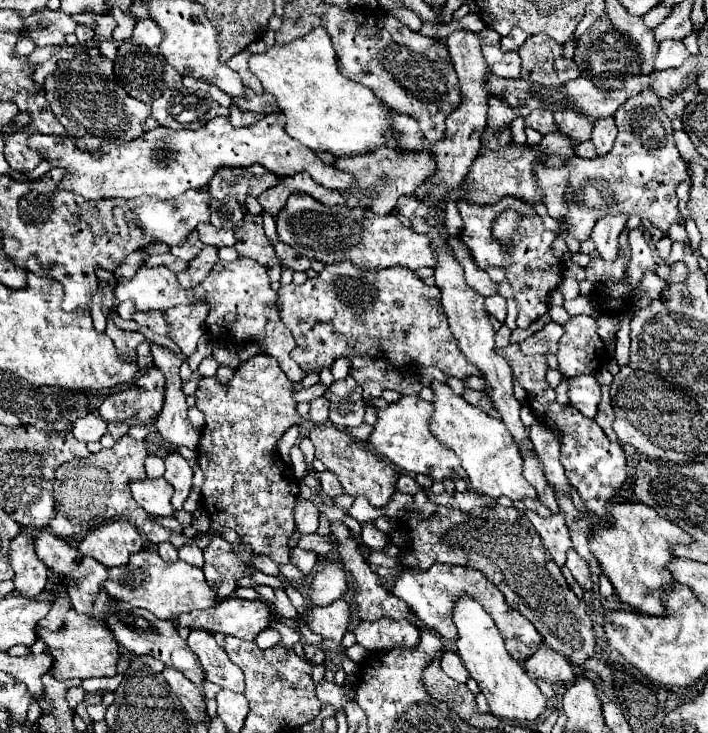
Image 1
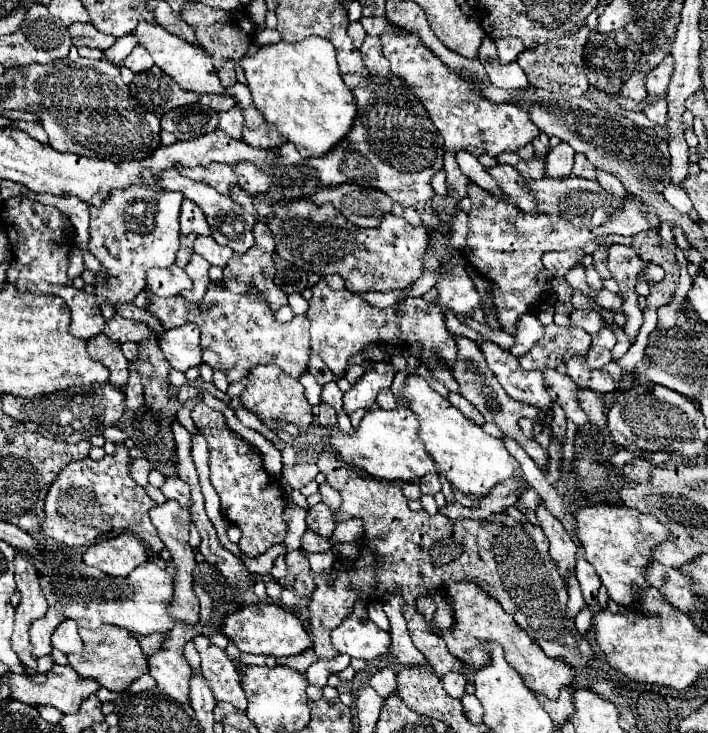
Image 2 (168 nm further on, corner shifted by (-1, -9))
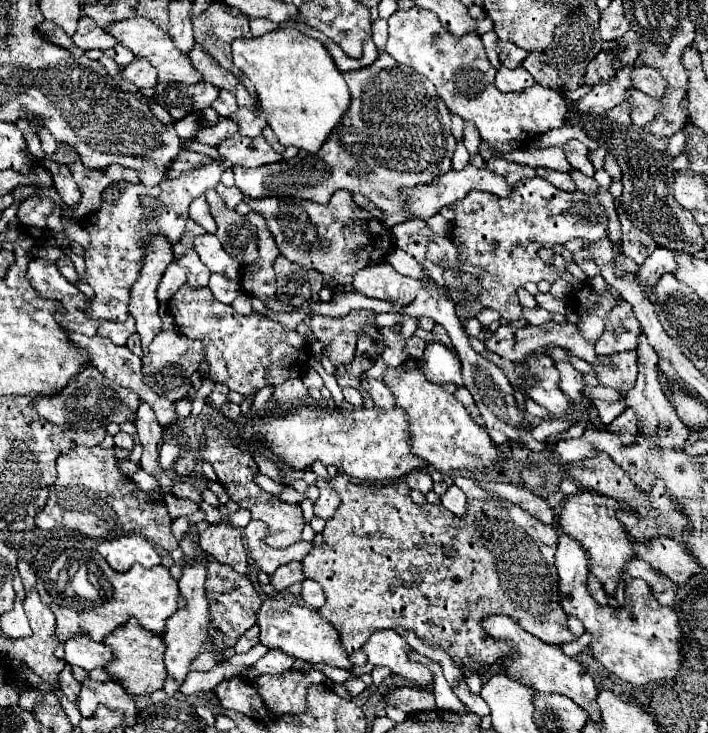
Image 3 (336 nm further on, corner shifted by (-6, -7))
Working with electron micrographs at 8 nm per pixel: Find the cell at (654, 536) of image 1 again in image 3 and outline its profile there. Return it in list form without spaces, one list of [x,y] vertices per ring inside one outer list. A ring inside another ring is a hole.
[[[582,492],[582,494],[572,494],[564,498],[562,502],[562,512],[558,514],[558,528],[566,534],[572,536],[582,544],[582,548],[588,554],[588,570],[594,578],[598,578],[606,590],[608,596],[614,596],[616,584],[622,576],[622,566],[626,564],[628,556],[632,554],[630,538],[616,518],[616,510],[624,508],[624,504],[616,502],[610,496],[598,494],[598,492]]]

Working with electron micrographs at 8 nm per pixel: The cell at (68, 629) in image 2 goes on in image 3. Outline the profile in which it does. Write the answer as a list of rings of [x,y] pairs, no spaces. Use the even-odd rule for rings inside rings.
[[[88,636],[72,638],[64,642],[66,662],[70,666],[80,666],[84,670],[104,668],[112,660],[112,652],[104,644],[96,644],[94,640],[88,640]]]

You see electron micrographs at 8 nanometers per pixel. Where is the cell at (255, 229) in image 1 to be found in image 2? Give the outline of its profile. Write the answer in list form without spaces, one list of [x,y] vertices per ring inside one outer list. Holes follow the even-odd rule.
[[[255,222],[253,236],[255,236],[253,248],[249,248],[245,254],[235,254],[231,258],[231,262],[223,268],[223,282],[225,282],[227,288],[235,290],[235,294],[243,294],[243,290],[247,286],[255,286],[263,296],[267,296],[267,302],[269,302],[271,310],[279,310],[281,306],[287,304],[287,294],[279,286],[275,286],[275,282],[273,282],[273,276],[275,276],[275,268],[273,268],[273,252],[275,252],[273,234],[271,234],[271,230],[265,222]]]

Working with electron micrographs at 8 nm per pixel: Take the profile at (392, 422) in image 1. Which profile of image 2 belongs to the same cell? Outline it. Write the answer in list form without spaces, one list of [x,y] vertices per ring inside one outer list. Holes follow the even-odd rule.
[[[371,408],[361,418],[359,428],[353,436],[335,432],[327,444],[347,464],[355,464],[357,468],[365,470],[373,478],[381,480],[403,480],[413,482],[423,478],[429,472],[439,472],[439,466],[429,458],[429,452],[423,446],[423,440],[419,438],[419,420],[409,408],[395,408],[395,410],[383,410],[383,408]]]

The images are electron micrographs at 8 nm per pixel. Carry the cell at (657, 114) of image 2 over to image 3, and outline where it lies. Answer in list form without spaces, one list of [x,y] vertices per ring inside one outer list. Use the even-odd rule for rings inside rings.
[[[630,90],[626,100],[632,104],[630,118],[638,126],[650,124],[656,118],[656,114],[660,114],[664,110],[664,108],[660,108],[660,100],[658,98],[648,98],[642,92],[638,92],[638,90]]]

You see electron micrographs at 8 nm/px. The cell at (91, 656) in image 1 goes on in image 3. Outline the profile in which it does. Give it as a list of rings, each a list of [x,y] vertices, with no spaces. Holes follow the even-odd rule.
[[[128,620],[124,628],[118,628],[116,632],[106,636],[106,642],[114,654],[112,664],[108,664],[108,674],[118,678],[126,692],[130,694],[152,694],[156,690],[162,690],[164,680],[168,678],[166,666],[164,666],[164,652],[166,644],[160,634],[154,634],[140,626],[138,620]]]

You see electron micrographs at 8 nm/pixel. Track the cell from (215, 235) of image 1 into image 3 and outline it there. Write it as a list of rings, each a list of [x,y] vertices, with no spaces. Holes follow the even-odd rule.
[[[202,234],[194,238],[194,250],[198,252],[200,260],[208,266],[210,272],[222,274],[232,282],[240,280],[240,264],[228,256],[228,252],[222,248],[220,240],[214,234]]]

